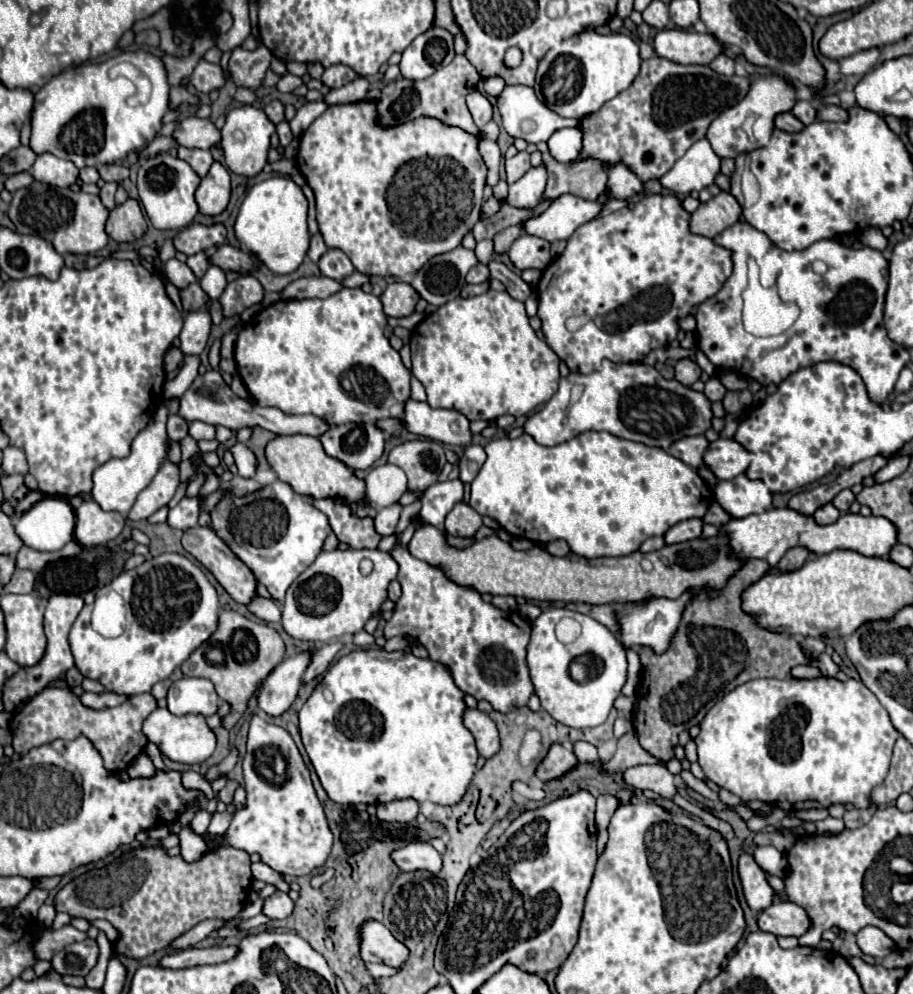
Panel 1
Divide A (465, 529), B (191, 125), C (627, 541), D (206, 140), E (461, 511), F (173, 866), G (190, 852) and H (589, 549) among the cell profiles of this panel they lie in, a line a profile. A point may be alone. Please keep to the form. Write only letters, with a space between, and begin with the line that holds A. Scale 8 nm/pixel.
A E
B D
C H
F
G

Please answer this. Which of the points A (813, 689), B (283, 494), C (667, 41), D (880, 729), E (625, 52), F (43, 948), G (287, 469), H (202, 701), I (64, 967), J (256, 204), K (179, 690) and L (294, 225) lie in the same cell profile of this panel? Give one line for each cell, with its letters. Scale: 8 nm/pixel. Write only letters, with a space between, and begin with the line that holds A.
A D
B
C
E
F
G
H K
I
J L

